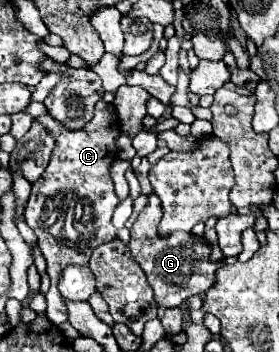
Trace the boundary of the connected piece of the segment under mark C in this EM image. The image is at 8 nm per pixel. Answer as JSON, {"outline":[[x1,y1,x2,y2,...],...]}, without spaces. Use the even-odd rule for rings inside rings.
{"outline":[[103,100,97,102,93,120,87,122,85,128,81,130,67,130,51,116,41,116,37,120,43,122,47,130,51,130,57,146,51,154,47,170,31,188,31,196,25,208,25,222,37,236,37,244,47,260,47,274,51,276,51,288,45,294,47,318,55,326,61,326,63,322,67,322,67,308,57,290,57,280,63,268,69,264,87,266,91,252,99,244,111,242,117,236,111,224,111,216,119,204,119,198,113,190,109,168,111,162,117,158,115,138,119,136,119,126,117,126,115,108],[67,232,81,232,81,252,65,246]]}

